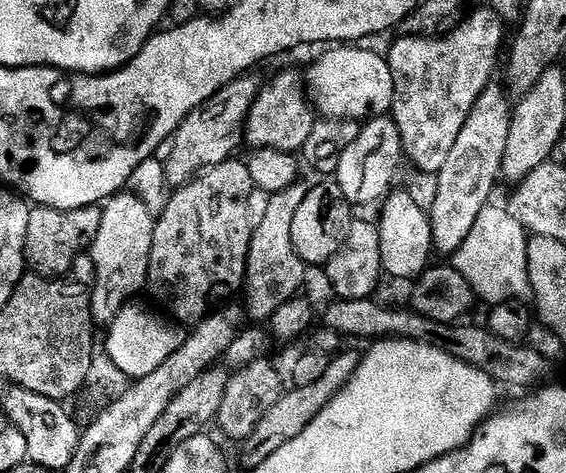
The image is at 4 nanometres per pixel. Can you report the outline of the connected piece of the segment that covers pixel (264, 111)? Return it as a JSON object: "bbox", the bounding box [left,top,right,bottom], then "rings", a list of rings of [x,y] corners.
{"bbox":[244,70,316,154],"rings":[[[286,70],[283,74],[275,76],[271,82],[267,81],[260,93],[258,99],[252,104],[252,108],[246,117],[246,125],[244,127],[244,138],[247,143],[251,142],[251,147],[263,150],[264,148],[272,148],[279,150],[285,154],[294,154],[301,151],[304,140],[308,140],[308,135],[312,133],[312,128],[316,121],[315,111],[312,109],[312,103],[308,97],[308,86],[302,78],[294,70]]]}

